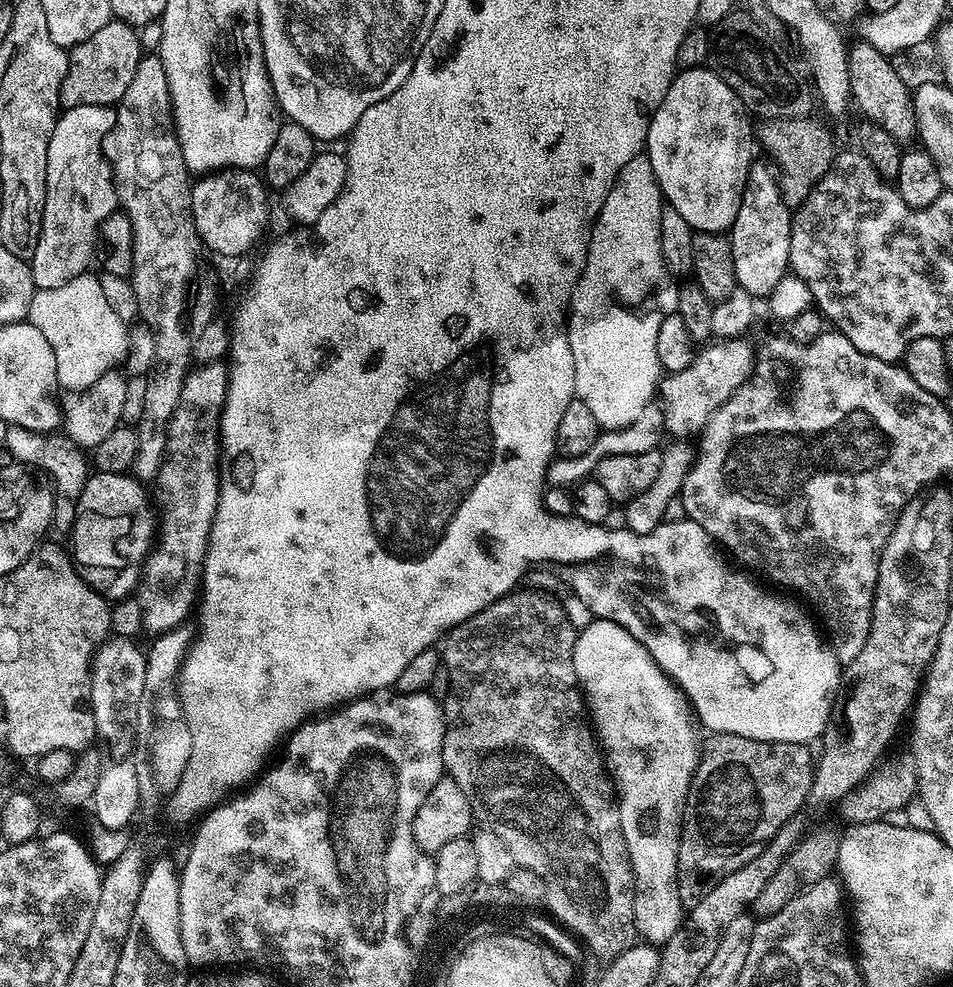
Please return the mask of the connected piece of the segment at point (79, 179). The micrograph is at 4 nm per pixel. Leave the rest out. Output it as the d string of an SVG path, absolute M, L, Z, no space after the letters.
M111 105L70 107L56 119L47 147L46 202L43 204L43 218L35 252L28 262L37 291L64 286L71 278L83 275L89 269L87 266L93 261L95 255L100 224L119 207L112 168L104 154L104 138L114 128L115 121L116 112Z

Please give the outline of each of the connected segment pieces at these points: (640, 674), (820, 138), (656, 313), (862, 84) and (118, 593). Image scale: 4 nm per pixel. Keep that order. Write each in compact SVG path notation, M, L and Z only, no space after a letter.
M593 619L577 631L576 645L574 646L574 670L576 671L576 682L582 689L586 708L590 713L590 723L594 729L594 735L602 749L605 765L614 781L615 787L618 789L622 838L626 838L626 850L632 863L632 875L636 889L636 893L634 894L634 922L636 923L636 930L647 943L653 946L663 946L667 944L670 938L674 938L676 931L683 925L686 915L686 904L680 901L682 885L678 879L678 873L682 867L679 848L682 848L684 800L688 797L688 787L692 785L692 775L696 773L696 765L698 763L698 736L696 740L697 725L694 723L694 713L688 703L687 696L657 667L656 663L652 660L652 656L638 642L638 638L634 638L634 634L630 634L622 626L618 626L618 622Z
M816 118L802 120L766 120L759 125L758 140L773 156L775 167L779 169L780 190L784 193L784 201L789 210L803 207L808 195L832 168L834 147L832 136L816 121Z
M647 155L630 158L616 175L614 186L610 186L602 202L602 210L588 239L586 266L572 291L566 323L570 354L574 354L575 399L586 404L604 430L628 427L635 419L643 417L649 411L648 403L651 400L653 403L662 379L658 362L658 330L662 327L662 318L673 315L679 302L677 285L672 285L674 277L662 258L660 227L664 207L666 201L660 194L654 166L650 166Z
M860 38L849 47L848 65L850 66L850 90L855 107L860 107L860 116L865 120L873 120L882 130L892 135L893 140L907 142L916 136L916 119L912 109L912 92L898 78L891 59L879 52L869 40Z
M96 472L89 475L79 500L75 501L76 521L72 524L70 555L80 576L95 592L112 602L135 593L142 565L158 536L158 512L143 483L123 472Z

